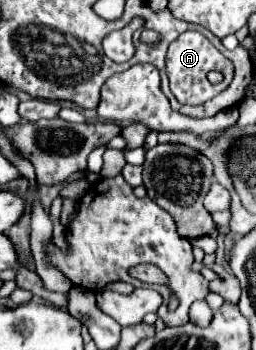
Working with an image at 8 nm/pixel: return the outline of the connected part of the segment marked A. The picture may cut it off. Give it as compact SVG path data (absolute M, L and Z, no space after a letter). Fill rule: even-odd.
M185 31L169 45L169 51L165 57L165 69L169 77L169 89L175 95L175 99L181 101L181 105L201 105L213 99L223 89L227 89L229 83L233 81L233 63L225 55L221 55L199 31ZM211 69L223 71L225 79L219 85L209 83L207 73Z

